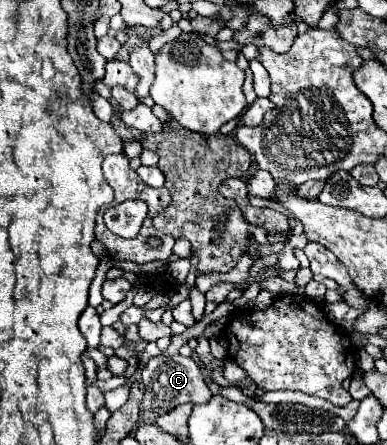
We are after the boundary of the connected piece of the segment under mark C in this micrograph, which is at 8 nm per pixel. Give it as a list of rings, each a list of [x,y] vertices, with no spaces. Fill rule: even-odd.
[[[182,355],[152,357],[142,369],[142,383],[146,385],[146,393],[144,393],[144,399],[140,405],[140,415],[148,423],[154,423],[160,415],[172,411],[178,405],[184,405],[184,403],[204,405],[212,397],[206,381],[202,377],[202,369],[196,365],[194,359],[182,357]]]

